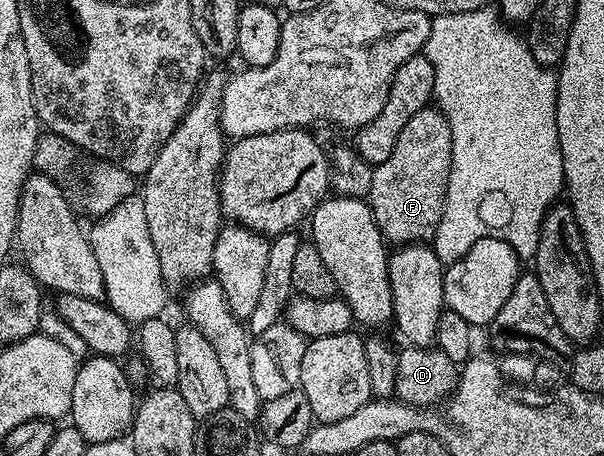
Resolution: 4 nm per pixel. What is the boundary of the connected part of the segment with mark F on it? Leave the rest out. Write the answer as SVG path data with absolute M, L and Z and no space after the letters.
M436 106L419 109L419 113L403 125L391 157L373 167L367 196L386 244L408 245L432 240L443 217L452 152L451 125L447 125L447 117Z

